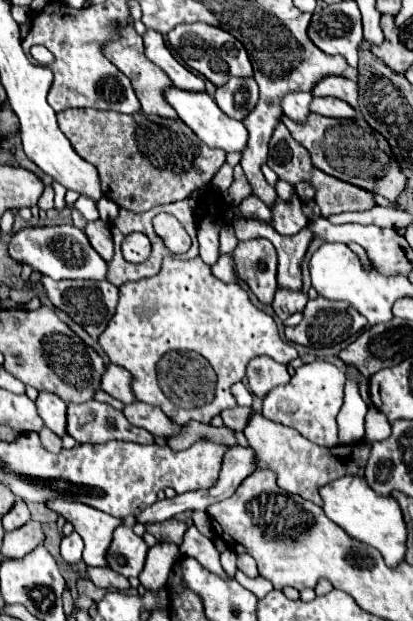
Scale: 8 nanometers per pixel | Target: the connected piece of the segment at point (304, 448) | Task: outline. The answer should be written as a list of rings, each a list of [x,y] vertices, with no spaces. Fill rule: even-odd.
[[[251,413],[249,421],[243,429],[249,447],[255,451],[255,469],[269,469],[277,475],[277,485],[289,493],[297,493],[303,499],[313,501],[315,505],[321,505],[323,499],[319,495],[319,489],[333,479],[355,475],[363,477],[367,459],[371,455],[371,443],[359,441],[351,445],[337,445],[337,447],[319,447],[311,443],[309,439],[303,439],[295,429],[279,425],[271,419],[265,419],[259,413]]]

